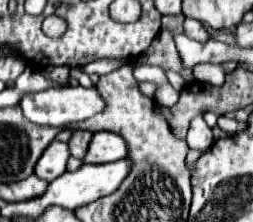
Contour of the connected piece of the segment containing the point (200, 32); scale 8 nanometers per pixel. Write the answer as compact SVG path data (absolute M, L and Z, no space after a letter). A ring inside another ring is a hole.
M186 19L184 21L184 33L194 41L208 41L210 39L204 25L200 21L196 21L196 19Z

